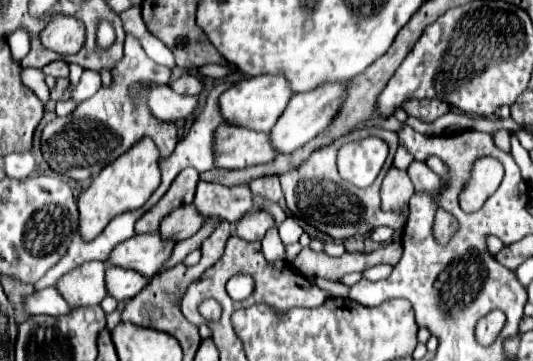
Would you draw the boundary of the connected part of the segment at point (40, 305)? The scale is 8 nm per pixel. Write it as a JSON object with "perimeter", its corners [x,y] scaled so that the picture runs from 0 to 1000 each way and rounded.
{"perimeter":[[[83,798],[83,803],[68,803],[56,825],[49,825],[49,859],[56,870],[120,875],[131,870],[135,853],[105,798]]]}

